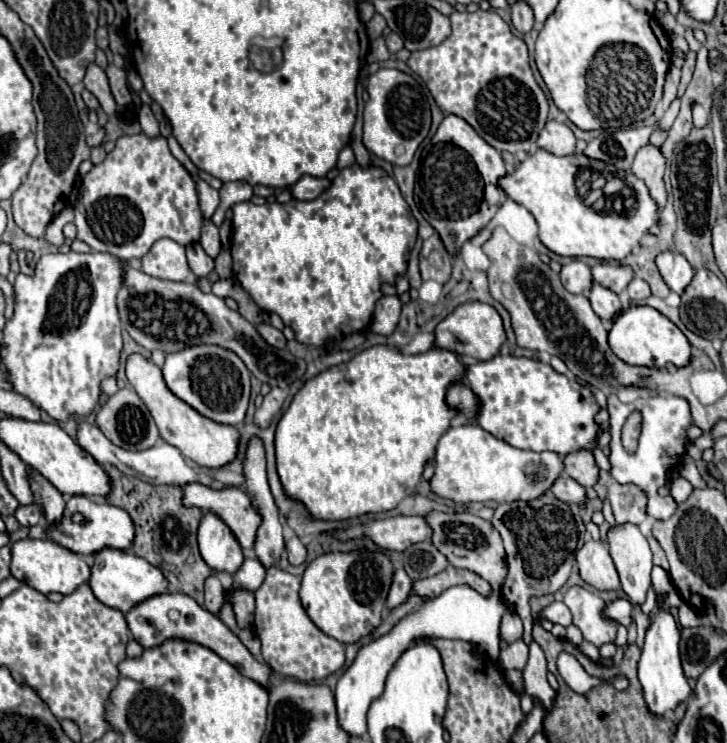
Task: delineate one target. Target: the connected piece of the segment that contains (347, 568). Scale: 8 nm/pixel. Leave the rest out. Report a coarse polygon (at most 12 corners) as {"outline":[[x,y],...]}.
{"outline":[[322,554],[302,574],[310,620],[342,644],[374,632],[392,564]]}

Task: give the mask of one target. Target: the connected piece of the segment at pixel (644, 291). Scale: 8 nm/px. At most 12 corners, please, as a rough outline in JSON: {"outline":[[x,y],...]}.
{"outline":[[634,278],[626,294],[630,300],[644,300],[650,296],[650,286]]}

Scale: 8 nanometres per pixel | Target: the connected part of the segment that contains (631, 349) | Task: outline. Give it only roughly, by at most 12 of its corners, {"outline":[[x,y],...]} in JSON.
{"outline":[[630,306],[608,342],[632,366],[684,368],[692,346],[650,306]]}

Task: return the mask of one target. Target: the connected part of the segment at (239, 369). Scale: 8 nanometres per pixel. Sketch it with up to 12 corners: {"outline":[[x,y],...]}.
{"outline":[[212,344],[168,354],[172,394],[202,416],[244,422],[250,370]]}

